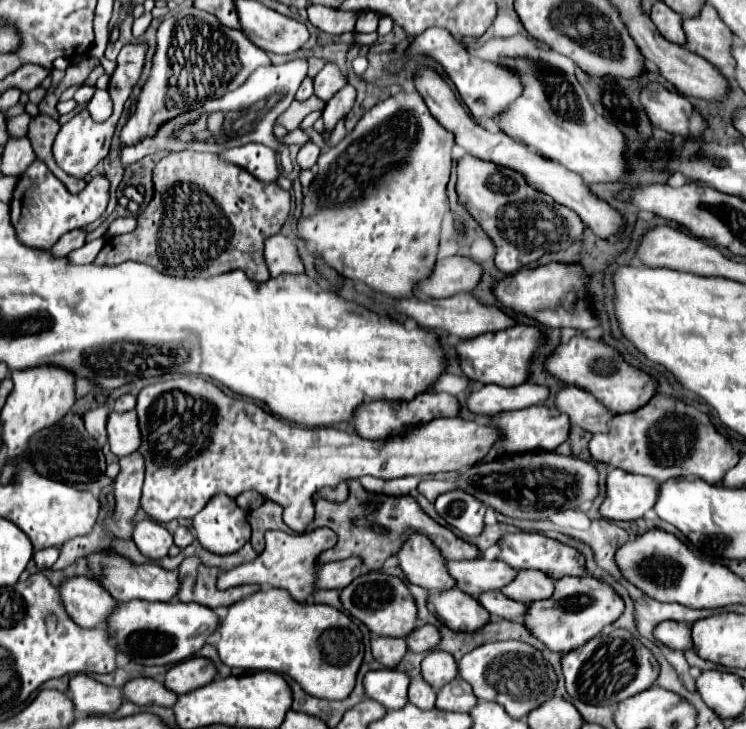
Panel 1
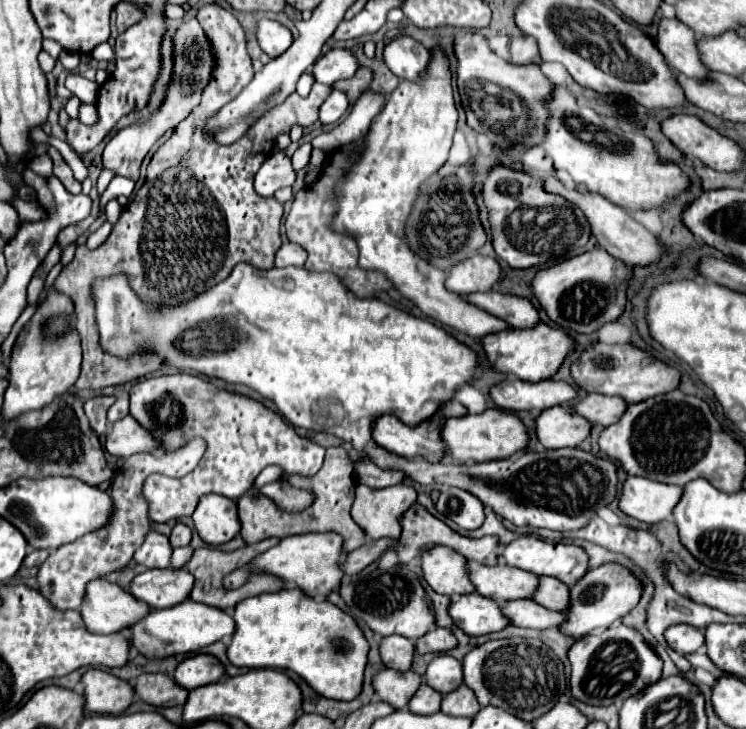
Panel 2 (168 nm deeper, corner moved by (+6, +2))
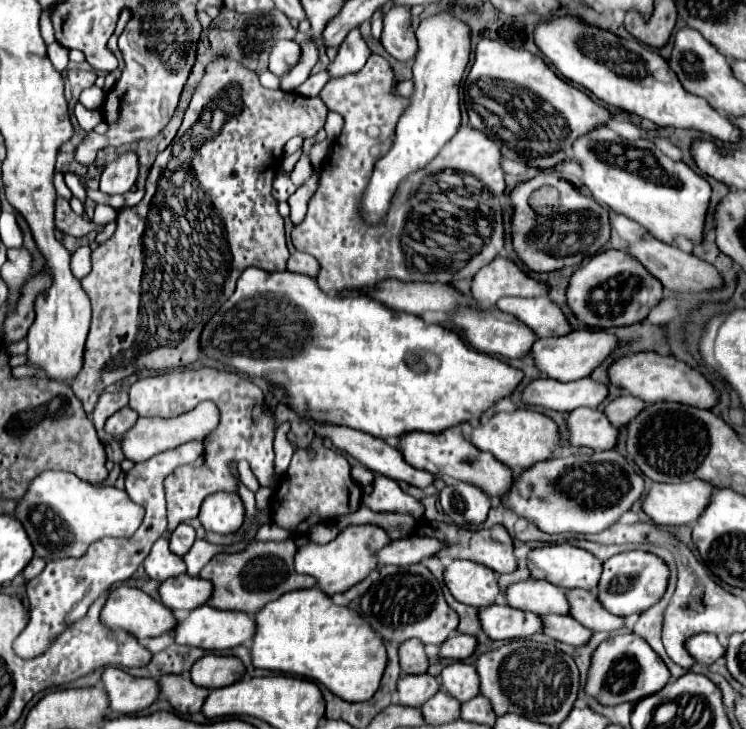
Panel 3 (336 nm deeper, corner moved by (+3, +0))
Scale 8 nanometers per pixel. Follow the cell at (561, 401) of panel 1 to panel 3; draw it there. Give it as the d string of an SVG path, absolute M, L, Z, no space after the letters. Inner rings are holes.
M621 393L617 399L613 399L611 403L607 403L607 407L603 409L603 415L615 425L615 427L625 427L629 419L633 419L633 415L637 415L641 409L645 407L645 403L629 393Z

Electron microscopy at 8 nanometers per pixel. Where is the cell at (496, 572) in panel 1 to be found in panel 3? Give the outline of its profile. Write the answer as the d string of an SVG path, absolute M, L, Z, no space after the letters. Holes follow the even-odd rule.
M527 579L527 581L511 583L505 589L505 599L509 607L531 611L537 615L545 615L545 613L567 615L569 611L565 591L541 579Z

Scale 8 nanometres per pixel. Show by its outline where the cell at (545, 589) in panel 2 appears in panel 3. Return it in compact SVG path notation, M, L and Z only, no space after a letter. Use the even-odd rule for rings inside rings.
M569 589L569 615L575 617L591 631L615 631L623 627L623 619L609 615L595 599L593 591L585 589Z

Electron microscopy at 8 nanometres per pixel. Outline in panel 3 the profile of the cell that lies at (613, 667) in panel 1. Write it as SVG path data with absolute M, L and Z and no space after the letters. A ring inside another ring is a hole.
M619 633L615 637L609 637L607 641L603 641L591 655L591 663L589 663L589 671L587 671L587 683L585 683L585 693L595 697L601 705L619 705L619 703L637 703L639 699L657 693L661 687L665 687L669 681L669 669L663 663L663 659L649 647L649 643L635 635L635 633Z

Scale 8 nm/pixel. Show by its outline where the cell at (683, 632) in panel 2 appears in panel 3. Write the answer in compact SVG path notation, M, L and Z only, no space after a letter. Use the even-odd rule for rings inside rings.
M697 633L685 641L685 649L689 655L703 665L715 663L719 657L723 657L725 647L719 643L719 639L711 633Z

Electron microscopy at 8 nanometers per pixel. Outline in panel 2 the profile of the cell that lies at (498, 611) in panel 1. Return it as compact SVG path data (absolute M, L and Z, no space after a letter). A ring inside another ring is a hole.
M510 601L508 607L504 607L504 615L518 627L528 627L528 629L558 629L566 621L562 613L554 613L536 601Z

